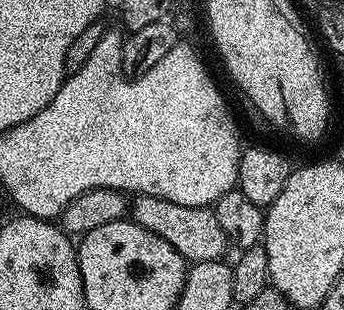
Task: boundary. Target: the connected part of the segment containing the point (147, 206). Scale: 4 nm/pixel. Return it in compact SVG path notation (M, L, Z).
M143 193L132 198L131 217L144 229L149 229L155 235L159 235L159 239L167 239L167 243L171 243L171 247L175 247L175 251L179 251L179 255L183 255L186 262L219 261L226 256L224 253L227 238L223 227L219 227L219 219L213 214L212 208L199 205L180 205L179 203L171 203L167 199L159 199L155 195Z

